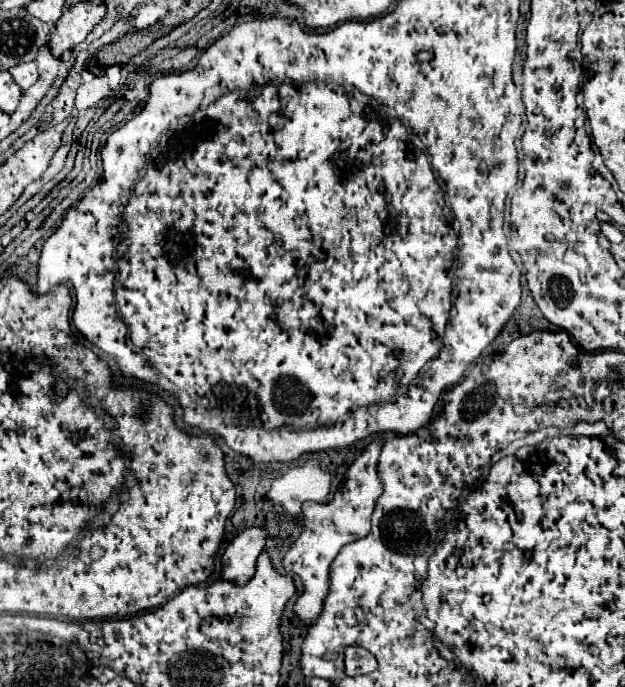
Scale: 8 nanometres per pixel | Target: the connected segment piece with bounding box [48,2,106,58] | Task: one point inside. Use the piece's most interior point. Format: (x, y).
(76, 24)

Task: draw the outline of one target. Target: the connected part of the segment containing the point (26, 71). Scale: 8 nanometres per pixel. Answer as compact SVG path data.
M26 62L26 64L18 64L14 68L8 70L14 78L14 82L22 88L22 90L28 90L36 80L38 80L38 70L36 70L36 64L34 62Z

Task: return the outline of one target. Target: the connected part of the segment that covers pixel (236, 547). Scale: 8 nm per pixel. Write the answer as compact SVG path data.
M250 526L242 530L222 554L222 580L238 584L248 582L256 572L256 560L266 544L268 530L262 526Z

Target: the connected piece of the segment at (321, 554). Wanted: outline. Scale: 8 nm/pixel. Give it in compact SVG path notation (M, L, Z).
M374 440L364 448L364 452L354 460L342 486L338 488L338 492L328 504L324 506L316 502L304 504L304 528L302 528L300 538L288 550L284 558L284 568L290 574L292 572L298 574L304 582L304 594L296 600L294 612L300 620L308 624L316 620L318 614L322 612L324 598L330 590L330 564L338 556L340 548L348 542L360 540L366 534L370 534L370 516L378 502L376 498L382 496L384 492L384 486L378 478L378 458L380 458L382 444L384 444L382 440Z

